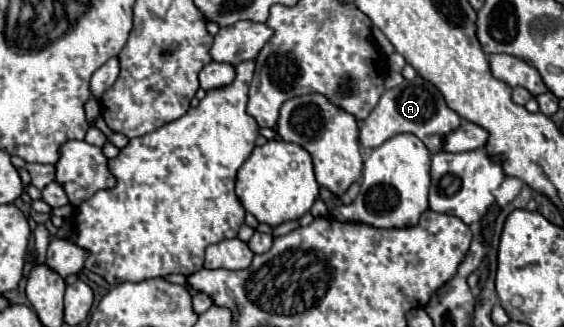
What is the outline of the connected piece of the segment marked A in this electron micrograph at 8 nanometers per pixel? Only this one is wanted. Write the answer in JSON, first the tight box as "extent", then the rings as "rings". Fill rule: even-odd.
{"extent":[359,76,461,154],"rings":[[[417,76],[413,80],[405,80],[397,88],[387,90],[381,96],[379,104],[373,108],[373,112],[367,116],[365,124],[361,126],[359,140],[361,140],[361,146],[365,146],[365,148],[377,148],[385,140],[397,136],[397,134],[409,132],[409,134],[415,134],[417,138],[421,138],[431,154],[437,154],[443,150],[445,136],[455,132],[459,126],[461,126],[461,116],[455,114],[447,106],[443,94],[431,82]]]}

